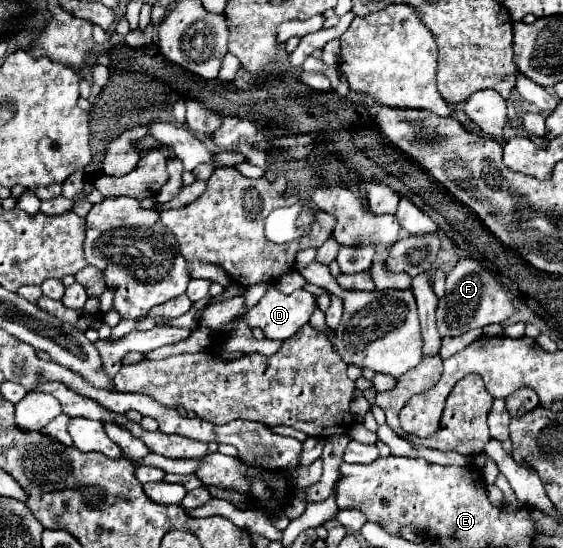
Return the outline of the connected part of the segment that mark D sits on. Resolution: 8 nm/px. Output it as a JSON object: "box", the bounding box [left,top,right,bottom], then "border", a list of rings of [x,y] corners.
{"box":[241,286,317,340],"border":[[[271,286],[241,318],[249,328],[261,328],[267,338],[287,340],[309,322],[315,308],[317,298],[311,292],[295,290],[293,294],[281,294]]]}

